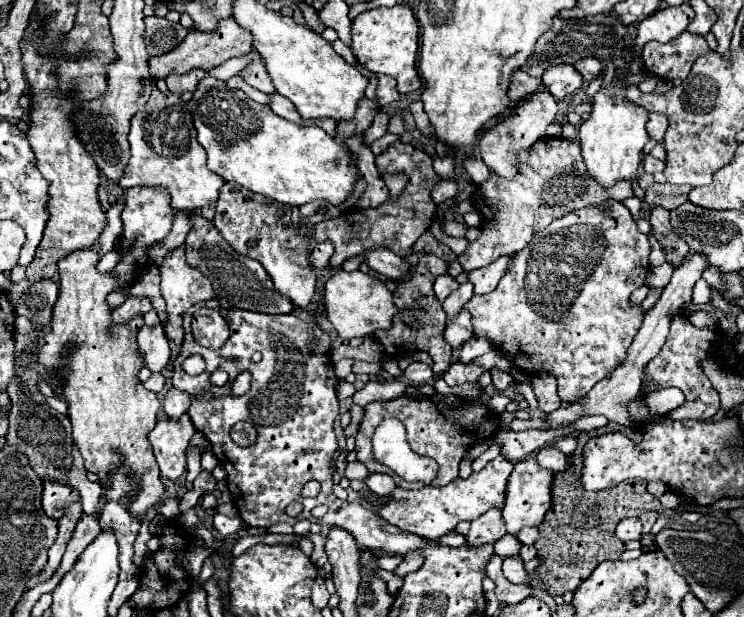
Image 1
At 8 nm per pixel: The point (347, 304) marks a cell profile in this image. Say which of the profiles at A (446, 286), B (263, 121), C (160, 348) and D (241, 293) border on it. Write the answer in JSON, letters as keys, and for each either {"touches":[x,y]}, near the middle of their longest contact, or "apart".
{"A":"apart","B":"apart","C":"apart","D":"apart"}

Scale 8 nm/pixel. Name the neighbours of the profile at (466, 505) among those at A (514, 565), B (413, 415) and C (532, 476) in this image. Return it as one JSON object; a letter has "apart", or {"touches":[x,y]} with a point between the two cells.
{"A":"apart","B":{"touches":[448,483]},"C":{"touches":[506,485]}}

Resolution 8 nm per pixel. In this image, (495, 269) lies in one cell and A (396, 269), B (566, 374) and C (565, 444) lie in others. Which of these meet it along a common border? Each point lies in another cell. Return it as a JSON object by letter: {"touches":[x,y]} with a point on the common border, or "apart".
{"A":"apart","B":{"touches":[498,282]},"C":"apart"}

